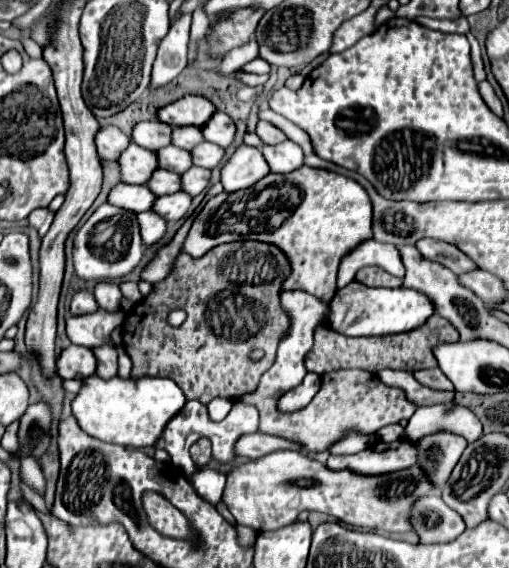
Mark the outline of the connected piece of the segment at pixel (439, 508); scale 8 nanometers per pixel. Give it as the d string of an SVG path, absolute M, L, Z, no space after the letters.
M427 496L413 510L413 528L421 544L437 544L455 540L465 530L465 522L439 496Z

